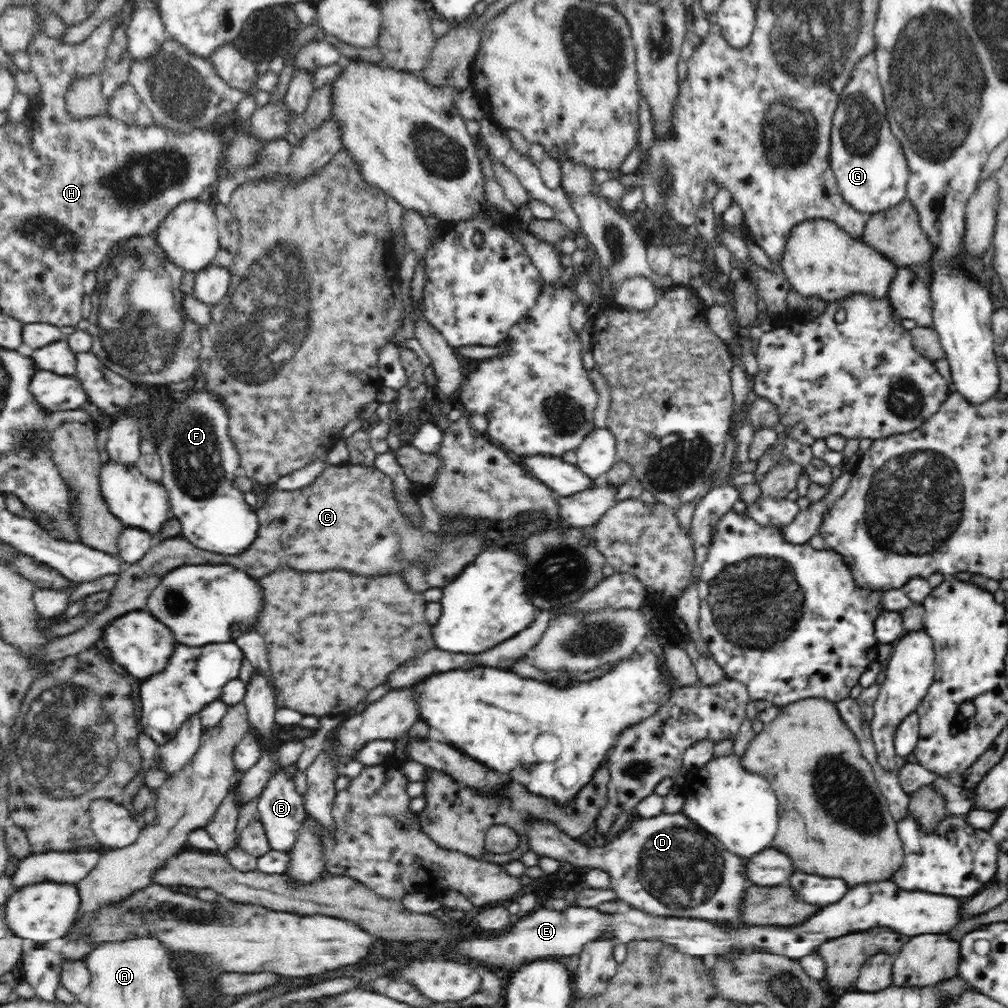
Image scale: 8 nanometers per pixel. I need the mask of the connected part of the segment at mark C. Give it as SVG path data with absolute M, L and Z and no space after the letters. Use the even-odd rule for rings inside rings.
M328 464L324 472L312 484L293 491L276 490L275 493L268 495L263 505L256 509L259 529L250 548L238 556L220 554L220 565L232 564L256 579L272 574L276 569L284 566L302 573L346 568L362 576L399 574L400 578L404 578L404 583L416 593L424 592L429 588L447 586L482 553L482 548L485 548L482 536L462 534L462 536L440 538L440 536L434 536L434 532L426 534L426 528L424 530L412 528L410 519L398 511L393 490L392 479L374 465L364 467L362 464L356 466ZM386 550L388 552L394 550L396 552L392 554L394 558L388 558L386 554L376 554Z

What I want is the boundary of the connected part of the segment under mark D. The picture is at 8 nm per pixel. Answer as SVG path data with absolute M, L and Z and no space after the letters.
M682 811L642 818L632 815L626 828L612 841L599 847L588 847L579 840L569 837L565 832L550 824L549 821L536 820L530 830L530 850L539 856L550 856L571 863L576 869L598 868L609 874L611 888L616 898L626 908L640 909L653 916L704 919L713 923L746 926L741 920L741 900L744 890L752 885L745 876L746 860L720 846L720 841L712 834L690 821Z

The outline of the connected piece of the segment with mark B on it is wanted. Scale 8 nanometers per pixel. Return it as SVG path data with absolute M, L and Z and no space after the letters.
M277 767L277 770L273 771L273 775L261 792L257 812L257 817L263 823L266 831L271 850L284 853L291 851L293 843L297 839L297 832L305 822L306 811L304 810L303 797L296 793L294 781L286 775L286 771L282 767Z

